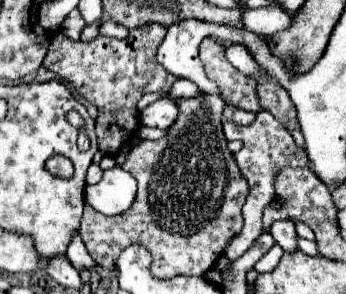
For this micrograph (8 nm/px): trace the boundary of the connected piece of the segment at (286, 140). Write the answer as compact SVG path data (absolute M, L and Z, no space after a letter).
M258 112L256 120L248 126L240 126L236 134L238 134L238 140L244 142L244 148L238 154L234 154L234 158L238 162L244 178L248 178L250 194L248 194L248 200L246 200L244 212L242 212L244 214L244 228L240 234L236 234L236 238L232 238L232 242L223 253L232 261L242 256L254 244L254 240L264 232L262 230L262 210L274 198L276 174L284 166L306 166L308 164L306 152L294 144L294 138L290 136L290 132L270 112Z

